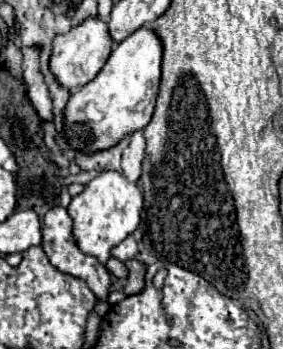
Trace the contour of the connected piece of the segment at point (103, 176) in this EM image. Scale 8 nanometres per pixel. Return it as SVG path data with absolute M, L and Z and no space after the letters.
M100 172L82 194L74 196L68 214L74 220L72 234L78 248L84 254L98 258L102 264L108 262L110 250L118 246L128 234L136 230L142 214L142 190L138 184L128 182L120 172Z

